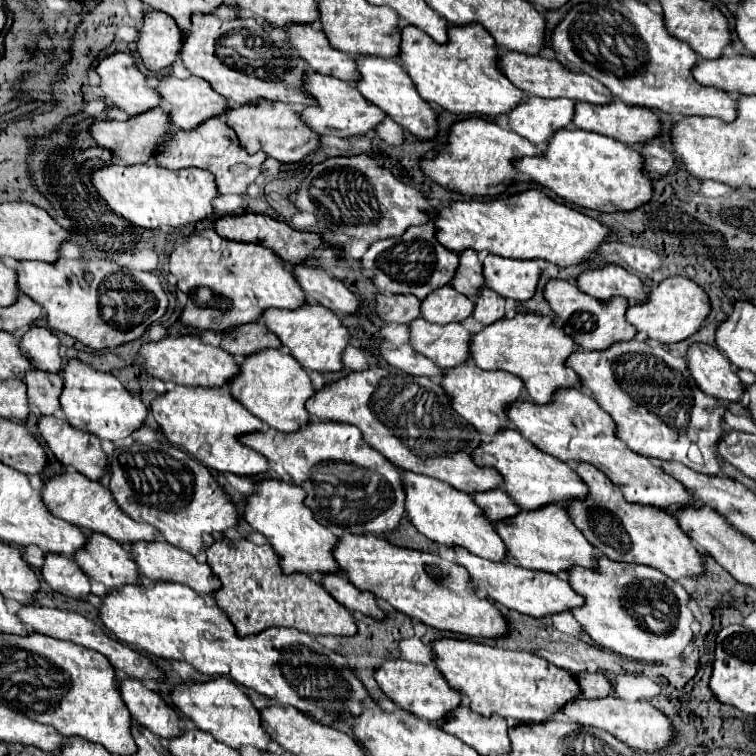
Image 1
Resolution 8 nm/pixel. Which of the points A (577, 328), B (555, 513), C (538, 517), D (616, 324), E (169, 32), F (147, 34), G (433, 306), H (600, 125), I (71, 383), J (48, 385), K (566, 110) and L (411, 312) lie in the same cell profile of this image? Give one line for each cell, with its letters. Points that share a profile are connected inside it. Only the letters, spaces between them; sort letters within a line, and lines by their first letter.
A D
B C
E F
G
H
I
J
K
L

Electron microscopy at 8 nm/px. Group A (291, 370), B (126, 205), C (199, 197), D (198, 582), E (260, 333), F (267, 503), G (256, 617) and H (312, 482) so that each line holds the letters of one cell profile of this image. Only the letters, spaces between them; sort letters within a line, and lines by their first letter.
A
B C
D
E
F
G
H

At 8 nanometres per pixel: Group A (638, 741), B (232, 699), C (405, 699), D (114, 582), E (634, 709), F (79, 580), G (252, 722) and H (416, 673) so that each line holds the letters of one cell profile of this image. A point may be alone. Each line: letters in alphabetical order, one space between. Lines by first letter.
A E
B G
C H
D
F

